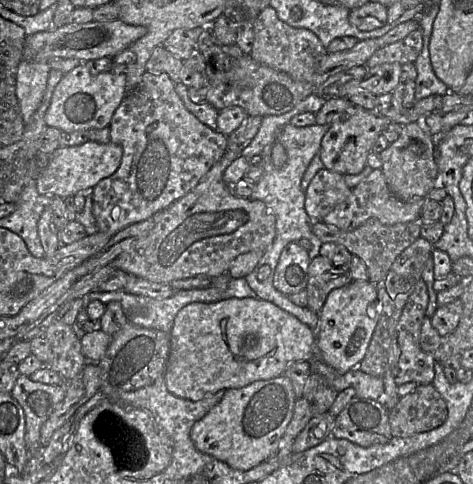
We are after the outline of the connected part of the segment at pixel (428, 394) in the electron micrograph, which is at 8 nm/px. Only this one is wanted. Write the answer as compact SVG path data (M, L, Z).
M433 384L419 385L408 395L399 398L389 412L393 437L406 438L431 431L447 419L448 408Z

